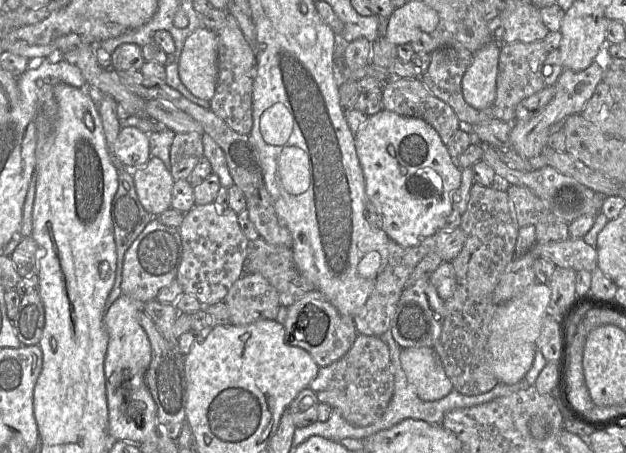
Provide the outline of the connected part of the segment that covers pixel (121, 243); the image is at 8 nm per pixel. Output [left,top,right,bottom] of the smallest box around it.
[105,168,154,313]

